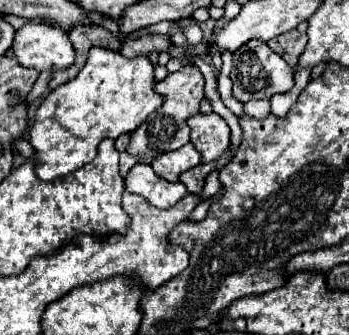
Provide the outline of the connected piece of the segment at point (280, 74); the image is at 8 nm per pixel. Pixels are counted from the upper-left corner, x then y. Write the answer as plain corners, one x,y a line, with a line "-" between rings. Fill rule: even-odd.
248,40
244,48
238,48
234,52
234,68
230,78
234,82
234,98
240,102
248,102
290,92
294,86
294,68
280,54
272,52
272,48
264,40

